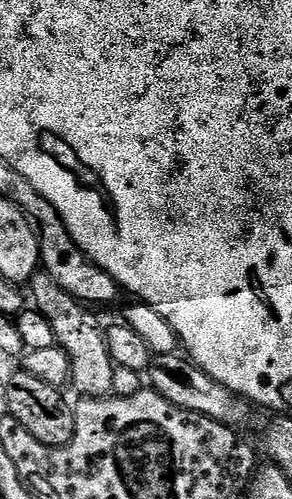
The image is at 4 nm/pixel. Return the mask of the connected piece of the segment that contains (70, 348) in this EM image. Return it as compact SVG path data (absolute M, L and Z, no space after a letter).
M39 270L33 275L28 283L30 298L34 300L33 307L46 319L53 328L55 345L66 352L70 360L72 376L70 379L71 389L76 389L80 396L90 398L106 398L112 394L114 384L114 372L116 366L108 354L108 345L104 339L104 330L100 322L95 318L83 303L70 296L52 277Z

